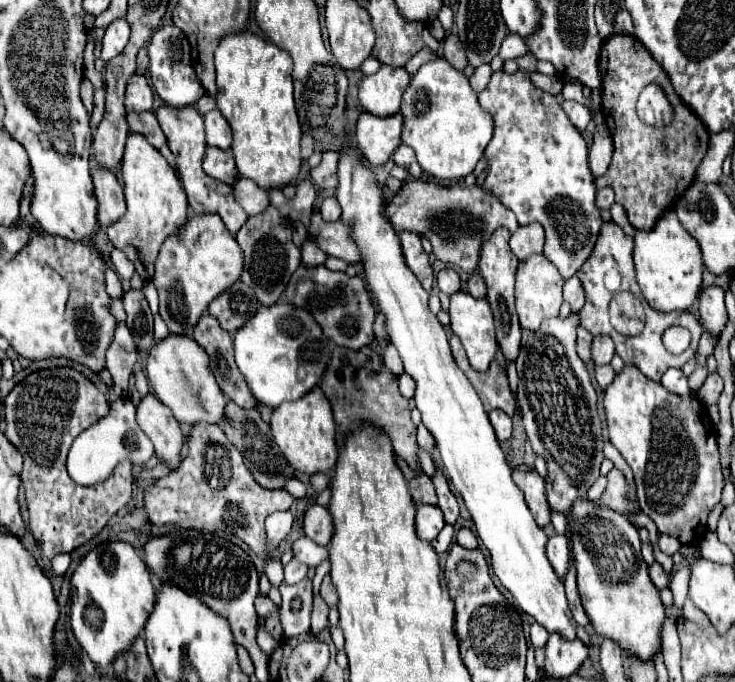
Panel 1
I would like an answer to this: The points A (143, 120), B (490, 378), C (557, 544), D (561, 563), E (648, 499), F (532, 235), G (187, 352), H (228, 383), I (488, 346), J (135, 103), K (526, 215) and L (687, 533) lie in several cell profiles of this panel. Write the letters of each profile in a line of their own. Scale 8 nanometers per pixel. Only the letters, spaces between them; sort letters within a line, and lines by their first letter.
A
B
C D
E L
F
G
H
I
J
K

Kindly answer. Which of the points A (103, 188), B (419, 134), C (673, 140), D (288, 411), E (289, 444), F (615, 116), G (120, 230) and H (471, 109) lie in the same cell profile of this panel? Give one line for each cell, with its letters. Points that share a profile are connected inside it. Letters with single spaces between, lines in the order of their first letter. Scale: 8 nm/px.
A
B H
C F
D E
G

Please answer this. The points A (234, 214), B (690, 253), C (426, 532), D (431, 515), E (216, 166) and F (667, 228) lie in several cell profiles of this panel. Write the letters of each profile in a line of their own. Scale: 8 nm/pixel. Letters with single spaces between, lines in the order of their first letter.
A
B F
C D
E

